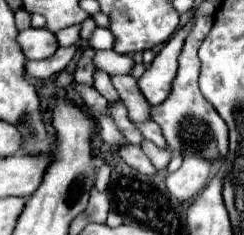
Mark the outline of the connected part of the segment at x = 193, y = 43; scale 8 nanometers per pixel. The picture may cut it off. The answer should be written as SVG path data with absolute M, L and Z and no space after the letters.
M202 17L196 21L194 29L190 31L184 49L178 57L178 75L172 83L170 97L152 107L152 121L156 121L162 127L162 133L168 141L170 151L178 151L184 157L188 155L200 155L204 159L218 159L224 157L228 151L228 127L224 119L216 113L216 109L204 99L204 95L198 89L198 73L200 73L200 59L198 59L198 47L204 41L212 27L212 17Z

